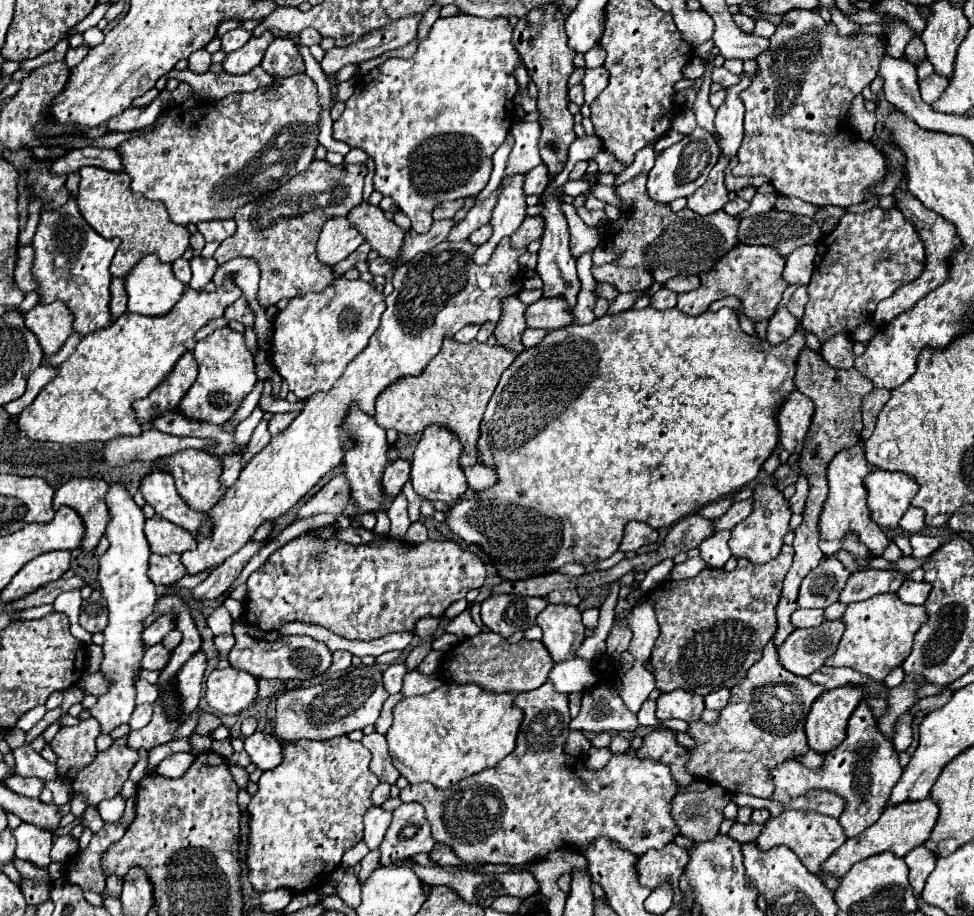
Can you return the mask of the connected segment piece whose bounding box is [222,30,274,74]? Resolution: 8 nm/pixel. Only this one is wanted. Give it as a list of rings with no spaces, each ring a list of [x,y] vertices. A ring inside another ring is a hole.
[[[266,30],[262,36],[252,36],[244,48],[226,54],[226,60],[222,62],[222,68],[228,74],[246,74],[250,72],[254,66],[258,66],[262,62],[262,56],[266,52],[266,48],[270,46],[270,42],[274,40],[274,34],[270,30]]]

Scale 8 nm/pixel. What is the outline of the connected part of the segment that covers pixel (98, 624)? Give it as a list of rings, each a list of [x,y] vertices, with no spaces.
[[[94,590],[88,600],[82,602],[82,612],[80,612],[80,626],[88,630],[90,634],[102,632],[108,624],[108,610],[106,610],[106,600],[100,590]]]

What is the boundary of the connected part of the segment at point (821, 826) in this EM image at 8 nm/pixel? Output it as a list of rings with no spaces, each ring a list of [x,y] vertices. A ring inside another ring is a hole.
[[[784,810],[784,814],[780,814],[780,818],[768,818],[764,824],[762,824],[762,832],[758,834],[756,838],[756,846],[766,852],[774,846],[788,846],[790,850],[796,852],[796,856],[800,858],[800,862],[812,872],[816,874],[828,890],[836,890],[838,888],[838,882],[840,878],[838,876],[832,876],[832,874],[824,874],[822,872],[822,864],[838,850],[838,846],[842,846],[846,840],[846,834],[840,826],[840,822],[836,818],[830,818],[830,816],[822,816],[822,814],[816,814],[816,812],[810,812],[810,810]]]

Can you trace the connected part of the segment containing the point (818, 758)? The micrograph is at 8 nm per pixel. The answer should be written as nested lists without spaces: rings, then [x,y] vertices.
[[[809,750],[804,756],[799,758],[799,761],[809,769],[815,769],[823,763],[823,756]]]

